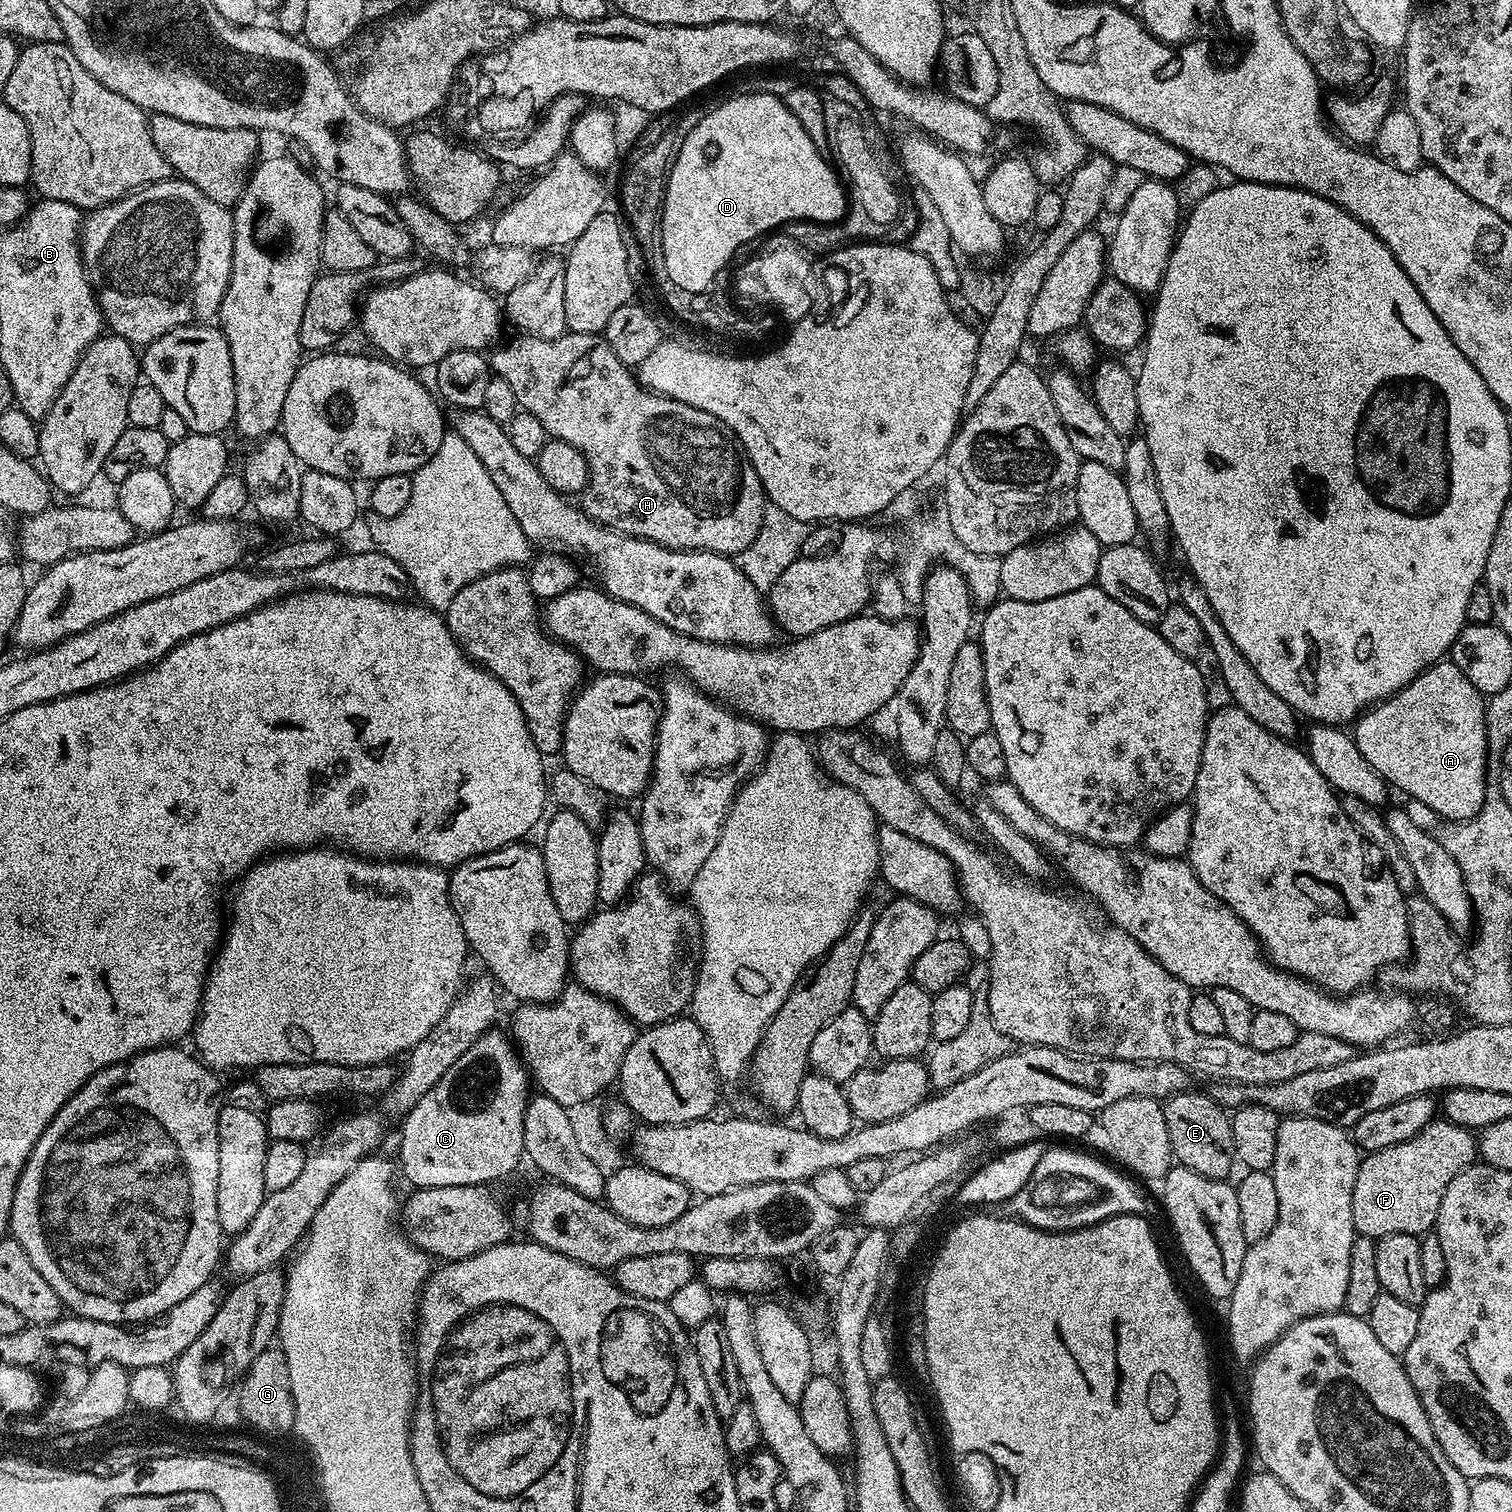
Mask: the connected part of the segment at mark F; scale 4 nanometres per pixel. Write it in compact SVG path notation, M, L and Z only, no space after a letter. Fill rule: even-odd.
M1437 1118L1414 1138L1410 1138L1401 1144L1391 1144L1389 1148L1379 1148L1376 1152L1369 1152L1361 1159L1360 1169L1354 1178L1354 1194L1352 1195L1352 1213L1354 1214L1354 1226L1357 1233L1362 1236L1371 1236L1379 1238L1389 1236L1390 1234L1410 1234L1411 1236L1423 1237L1425 1234L1431 1233L1436 1226L1438 1218L1438 1206L1442 1206L1442 1194L1446 1194L1446 1186L1450 1186L1450 1182L1469 1164L1473 1163L1478 1156L1478 1140L1469 1129L1463 1128L1461 1124L1452 1124L1443 1118Z

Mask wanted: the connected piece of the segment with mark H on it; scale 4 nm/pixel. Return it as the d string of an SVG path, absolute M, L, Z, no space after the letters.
M567 331L557 340L543 340L537 336L516 334L513 340L506 340L491 349L493 352L492 356L490 355L490 367L495 375L506 378L506 382L510 382L521 409L534 414L534 418L538 418L538 422L542 422L542 426L546 426L551 439L570 442L570 446L577 448L586 458L588 485L584 487L582 493L582 499L584 499L582 507L588 517L598 524L613 528L618 533L637 536L639 540L649 540L664 548L679 548L693 552L716 552L720 556L729 558L735 558L740 551L746 550L758 538L766 505L764 487L736 435L721 420L714 418L714 414L706 414L706 410L698 410L686 402L678 402L671 396L660 396L657 392L651 392L649 388L645 388L634 375L633 369L629 365L623 364L614 354L614 350L610 350L603 335L595 332Z

